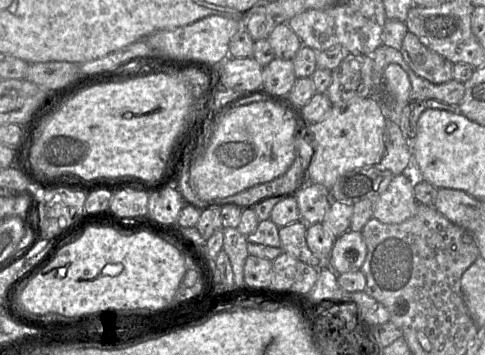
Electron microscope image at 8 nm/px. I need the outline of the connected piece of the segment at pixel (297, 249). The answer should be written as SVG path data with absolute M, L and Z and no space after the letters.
M302 220L290 223L279 228L279 237L284 252L290 254L298 261L304 262L315 268L326 266L309 249L306 241L308 224Z

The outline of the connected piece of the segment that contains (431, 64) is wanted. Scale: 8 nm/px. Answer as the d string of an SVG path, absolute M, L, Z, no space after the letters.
M411 32L405 35L400 52L410 69L433 84L453 80L453 66L449 60L425 46Z

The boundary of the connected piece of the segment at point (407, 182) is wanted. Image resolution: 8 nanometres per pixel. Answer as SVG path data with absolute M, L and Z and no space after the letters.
M413 173L399 174L393 177L388 188L374 201L373 217L382 223L398 224L412 217L418 208L413 193L415 179L419 178Z

